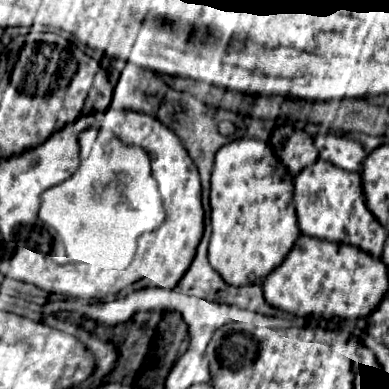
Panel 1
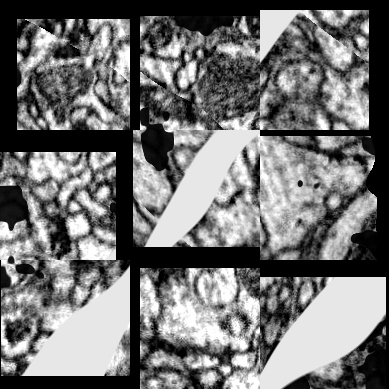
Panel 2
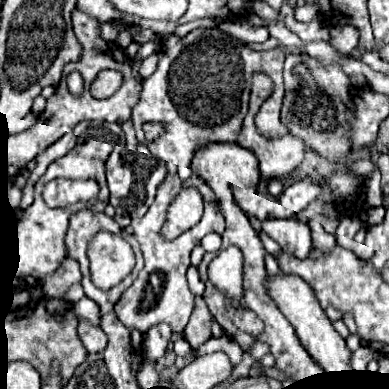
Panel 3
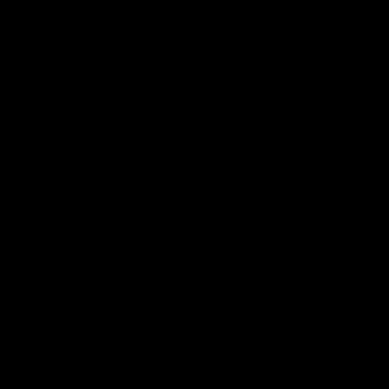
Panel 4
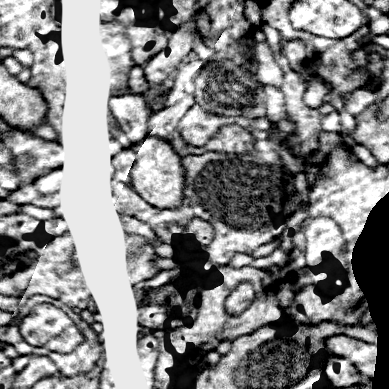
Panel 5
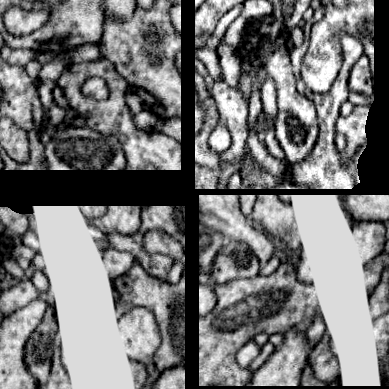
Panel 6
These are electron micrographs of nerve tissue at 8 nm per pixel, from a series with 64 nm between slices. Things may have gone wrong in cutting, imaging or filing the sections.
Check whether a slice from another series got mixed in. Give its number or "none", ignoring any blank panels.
1

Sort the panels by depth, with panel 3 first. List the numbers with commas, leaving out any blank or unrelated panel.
3, 5, 6, 2

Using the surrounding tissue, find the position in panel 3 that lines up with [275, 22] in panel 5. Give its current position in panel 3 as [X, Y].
[379, 53]

